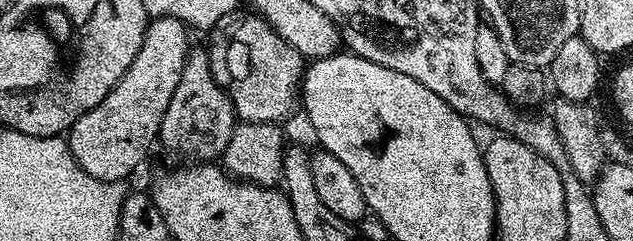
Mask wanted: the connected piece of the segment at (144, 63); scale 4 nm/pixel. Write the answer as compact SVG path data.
M153 18L147 24L144 43L140 43L140 51L136 51L136 59L132 59L132 67L124 71L116 87L112 87L112 91L104 95L100 104L92 107L92 111L80 115L80 119L76 119L76 123L70 126L68 130L70 154L89 175L104 181L125 182L126 176L145 159L146 152L153 147L154 141L156 145L162 132L164 111L168 111L168 103L172 103L176 83L180 83L186 56L190 54L192 48L192 42L186 31L188 31L188 25L180 18Z

